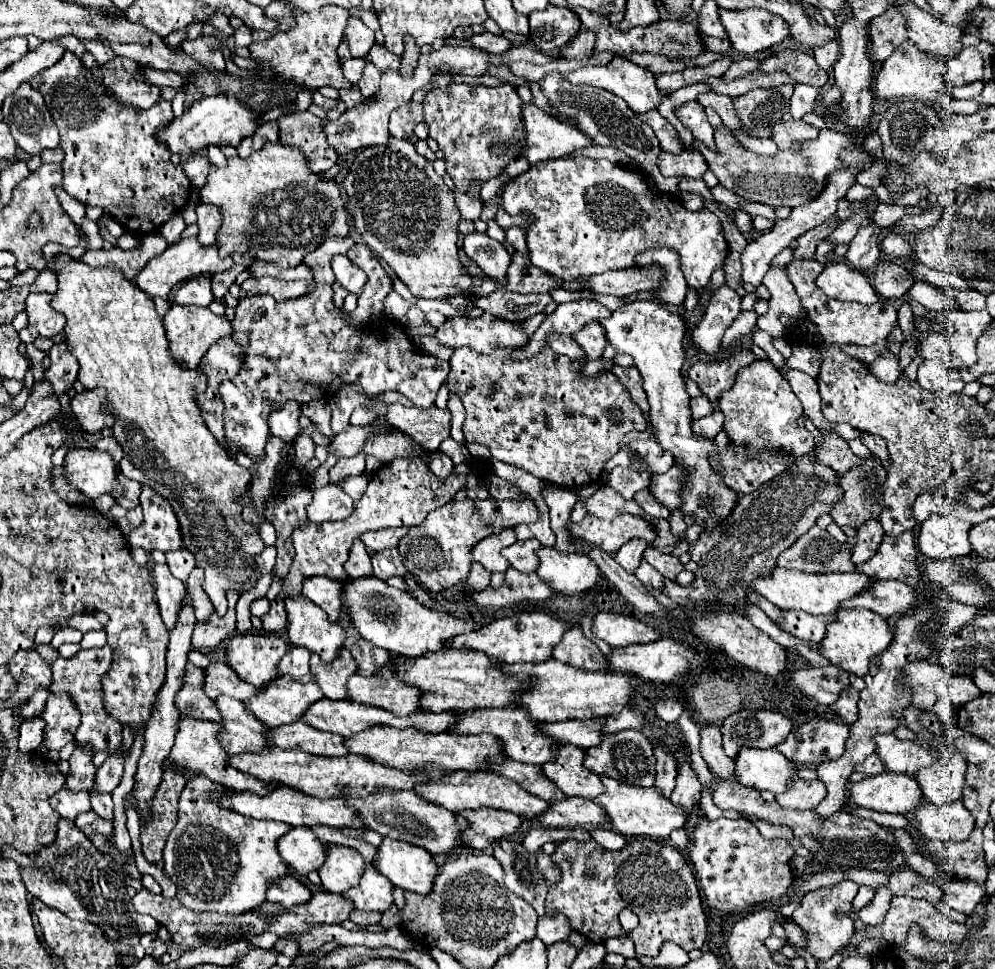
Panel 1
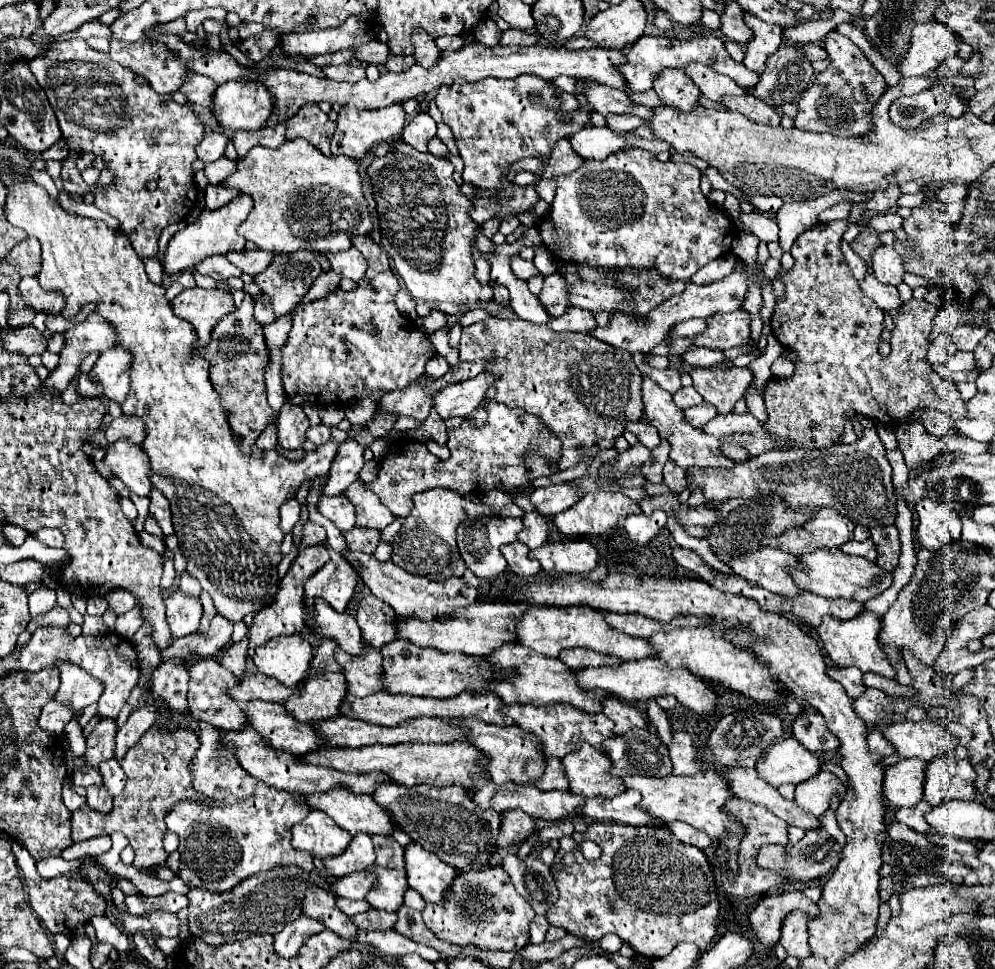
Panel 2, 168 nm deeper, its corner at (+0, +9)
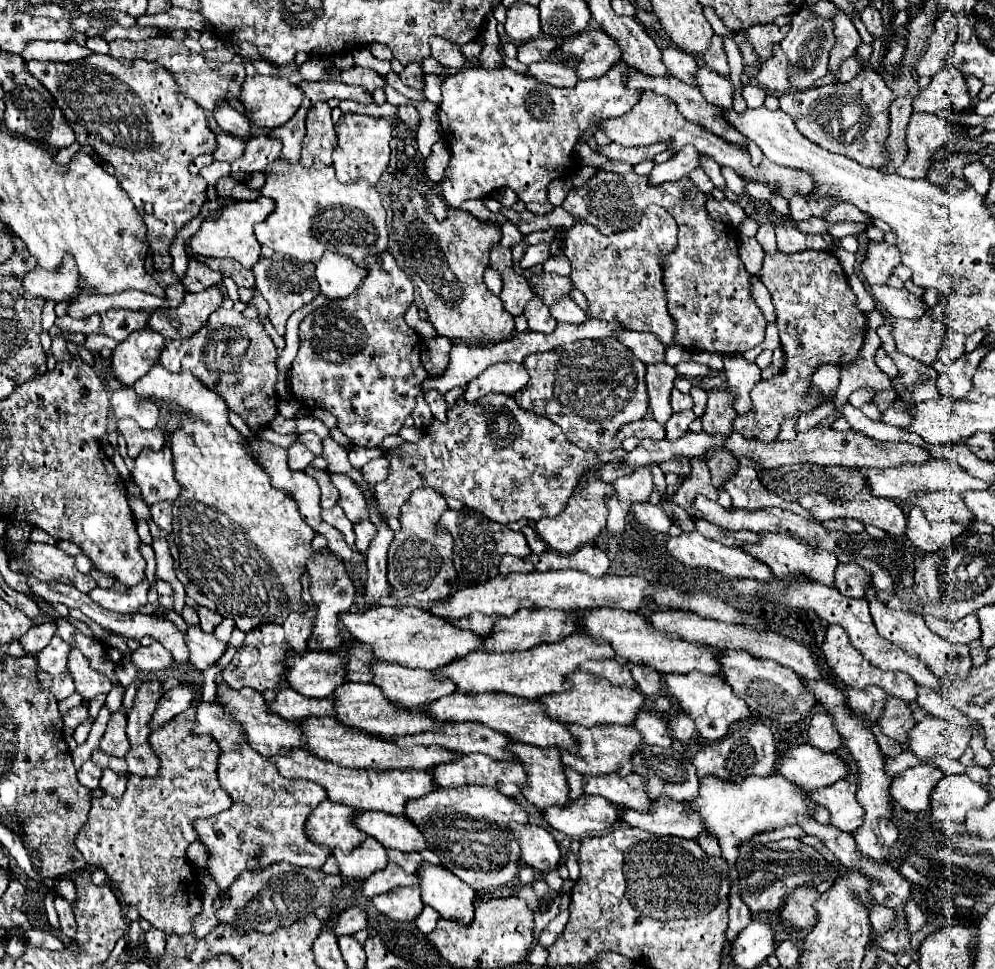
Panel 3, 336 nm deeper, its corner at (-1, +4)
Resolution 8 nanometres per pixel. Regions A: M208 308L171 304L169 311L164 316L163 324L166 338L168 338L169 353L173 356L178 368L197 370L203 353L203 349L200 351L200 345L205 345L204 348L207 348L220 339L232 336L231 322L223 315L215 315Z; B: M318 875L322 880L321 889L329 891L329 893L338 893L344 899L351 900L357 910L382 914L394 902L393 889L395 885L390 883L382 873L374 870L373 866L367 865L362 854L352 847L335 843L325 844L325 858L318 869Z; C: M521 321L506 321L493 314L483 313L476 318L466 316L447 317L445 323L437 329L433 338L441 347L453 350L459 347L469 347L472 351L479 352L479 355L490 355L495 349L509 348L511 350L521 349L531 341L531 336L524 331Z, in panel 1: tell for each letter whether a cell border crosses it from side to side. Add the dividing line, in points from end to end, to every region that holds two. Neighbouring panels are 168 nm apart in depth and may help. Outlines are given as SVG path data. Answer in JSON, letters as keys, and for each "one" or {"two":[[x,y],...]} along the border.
{"A":"one","B":{"two":[[368,865],[353,886],[339,893]]},"C":"one"}

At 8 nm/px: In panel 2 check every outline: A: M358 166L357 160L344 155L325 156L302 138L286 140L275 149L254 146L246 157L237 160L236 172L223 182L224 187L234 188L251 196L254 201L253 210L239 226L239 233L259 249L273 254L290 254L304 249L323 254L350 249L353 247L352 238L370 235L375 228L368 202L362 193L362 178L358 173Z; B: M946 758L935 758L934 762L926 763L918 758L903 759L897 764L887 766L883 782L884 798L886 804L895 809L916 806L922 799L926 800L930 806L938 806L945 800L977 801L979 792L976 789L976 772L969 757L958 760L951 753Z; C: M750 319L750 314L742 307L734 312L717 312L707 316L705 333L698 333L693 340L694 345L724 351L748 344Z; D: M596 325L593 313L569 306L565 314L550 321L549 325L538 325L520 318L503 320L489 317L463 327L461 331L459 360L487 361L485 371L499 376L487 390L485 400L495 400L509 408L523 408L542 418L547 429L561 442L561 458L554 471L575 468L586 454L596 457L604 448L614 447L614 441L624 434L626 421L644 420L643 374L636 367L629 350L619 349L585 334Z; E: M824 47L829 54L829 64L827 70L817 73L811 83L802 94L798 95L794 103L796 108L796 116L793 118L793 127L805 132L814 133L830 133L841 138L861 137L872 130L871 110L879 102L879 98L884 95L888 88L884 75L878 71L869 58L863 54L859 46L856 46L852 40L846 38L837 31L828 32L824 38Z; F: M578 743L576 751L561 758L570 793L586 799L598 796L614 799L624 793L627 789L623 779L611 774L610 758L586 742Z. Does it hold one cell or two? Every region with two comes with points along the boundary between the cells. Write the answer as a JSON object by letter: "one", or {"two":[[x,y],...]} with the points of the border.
{"A":"one","B":{"two":[[927,763],[924,770],[923,798]]},"C":"one","D":{"two":[[547,327],[556,331],[574,330],[584,333]]},"E":"one","F":"one"}

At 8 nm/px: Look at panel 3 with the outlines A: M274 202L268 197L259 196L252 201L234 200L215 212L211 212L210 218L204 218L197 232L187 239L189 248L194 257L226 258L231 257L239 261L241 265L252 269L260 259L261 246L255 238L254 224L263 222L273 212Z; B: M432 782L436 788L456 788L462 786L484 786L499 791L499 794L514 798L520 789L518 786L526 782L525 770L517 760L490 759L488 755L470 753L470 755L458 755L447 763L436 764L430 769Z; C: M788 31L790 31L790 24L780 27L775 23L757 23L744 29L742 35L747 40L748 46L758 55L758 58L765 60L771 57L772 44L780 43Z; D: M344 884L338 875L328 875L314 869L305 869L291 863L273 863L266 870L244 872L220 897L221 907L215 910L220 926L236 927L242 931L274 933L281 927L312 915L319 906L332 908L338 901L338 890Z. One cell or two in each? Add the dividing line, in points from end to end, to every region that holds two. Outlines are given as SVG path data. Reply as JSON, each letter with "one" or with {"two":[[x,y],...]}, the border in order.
{"A":"one","B":"one","C":"one","D":"one"}

